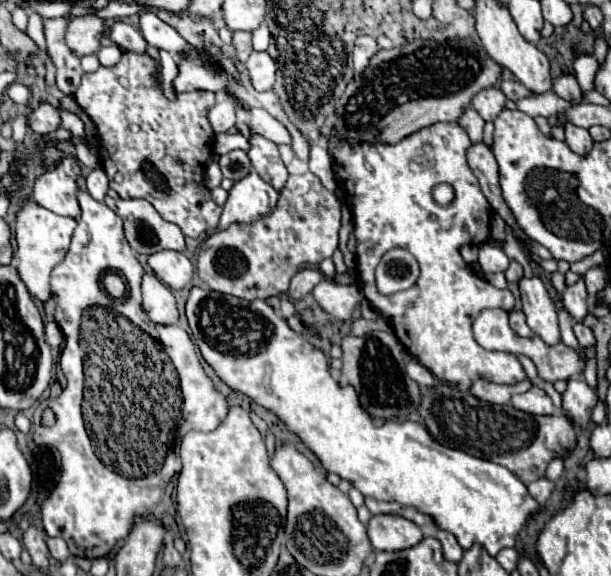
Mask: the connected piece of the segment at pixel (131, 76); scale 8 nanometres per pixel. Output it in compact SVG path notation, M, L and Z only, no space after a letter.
M123 52L123 58L117 66L113 68L99 66L99 70L85 74L75 92L75 100L97 126L99 148L101 148L99 158L109 178L109 186L121 198L149 200L155 206L155 210L167 222L177 224L185 236L199 238L201 234L215 230L221 216L221 208L211 200L211 194L203 184L203 172L207 166L207 158L211 154L211 138L213 138L207 112L215 102L215 94L199 92L199 90L185 92L185 94L177 94L177 100L171 102L163 96L163 90L159 86L153 86L153 78L151 78L153 70L155 70L155 62L151 56Z

